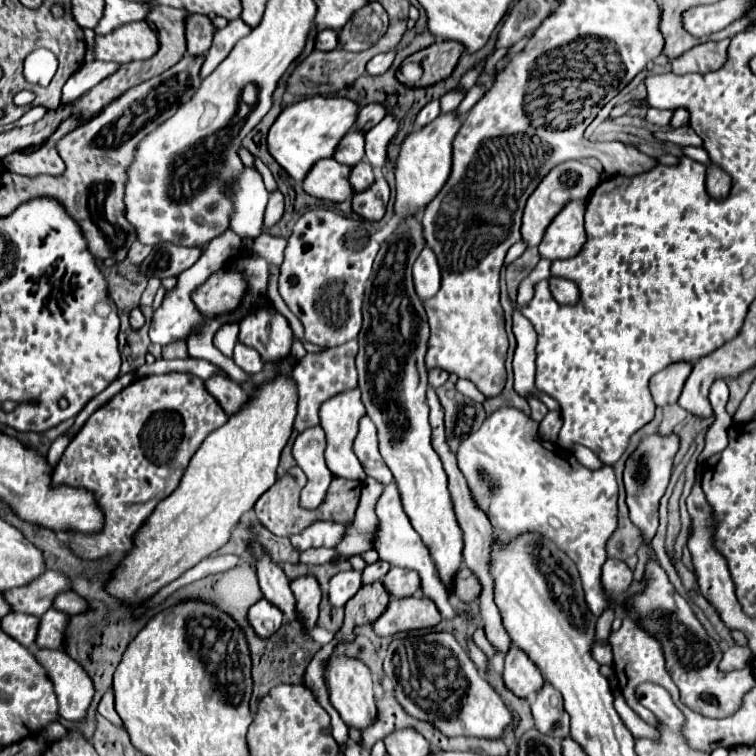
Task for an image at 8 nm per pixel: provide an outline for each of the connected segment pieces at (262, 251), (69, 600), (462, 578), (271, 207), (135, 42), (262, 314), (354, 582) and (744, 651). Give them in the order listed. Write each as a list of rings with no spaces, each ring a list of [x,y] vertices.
[[[261,233],[255,239],[255,253],[261,255],[267,263],[273,263],[277,267],[283,261],[283,249],[285,249],[285,239],[281,237],[271,237],[271,235]]]
[[[73,591],[57,595],[57,599],[53,599],[53,607],[57,611],[65,611],[67,615],[77,615],[77,613],[87,611],[87,603],[79,595],[75,595]]]
[[[467,567],[461,569],[455,577],[455,585],[453,585],[453,595],[465,603],[473,603],[475,599],[479,599],[481,595],[481,581],[477,579],[477,575],[473,575],[473,571],[469,571]]]
[[[275,191],[271,197],[269,197],[269,203],[267,203],[267,211],[265,211],[265,227],[273,227],[283,215],[283,195],[279,191]]]
[[[143,21],[123,25],[105,37],[95,37],[95,55],[101,61],[124,64],[153,57],[159,51],[155,31]]]
[[[271,305],[257,307],[239,321],[239,341],[257,349],[263,361],[283,359],[291,353],[293,331],[287,319]]]
[[[349,569],[349,571],[341,571],[341,573],[333,575],[329,581],[331,605],[343,607],[361,589],[361,585],[363,585],[361,583],[361,571]]]
[[[735,645],[731,649],[725,651],[723,661],[719,663],[721,671],[733,671],[733,669],[743,669],[753,661],[753,653],[749,651],[749,647],[743,645]]]

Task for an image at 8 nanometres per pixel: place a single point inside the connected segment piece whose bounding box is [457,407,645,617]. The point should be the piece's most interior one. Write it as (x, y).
(521, 486)

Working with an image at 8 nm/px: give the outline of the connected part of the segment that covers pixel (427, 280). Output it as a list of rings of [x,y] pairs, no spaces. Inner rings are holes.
[[[425,247],[413,265],[413,285],[421,301],[431,299],[441,285],[441,271],[435,253]]]

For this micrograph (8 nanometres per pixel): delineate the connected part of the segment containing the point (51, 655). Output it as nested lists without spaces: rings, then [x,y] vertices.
[[[35,647],[33,655],[37,655],[41,667],[49,671],[49,679],[57,691],[59,715],[71,723],[83,719],[93,699],[93,683],[85,669],[63,651]]]

